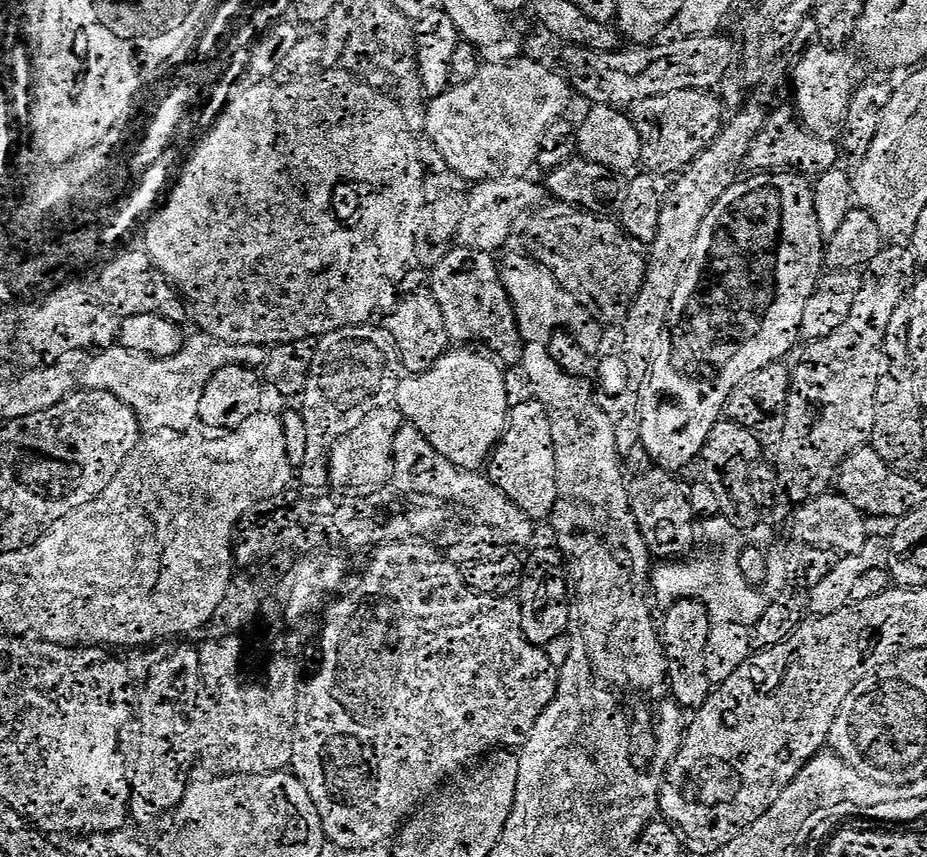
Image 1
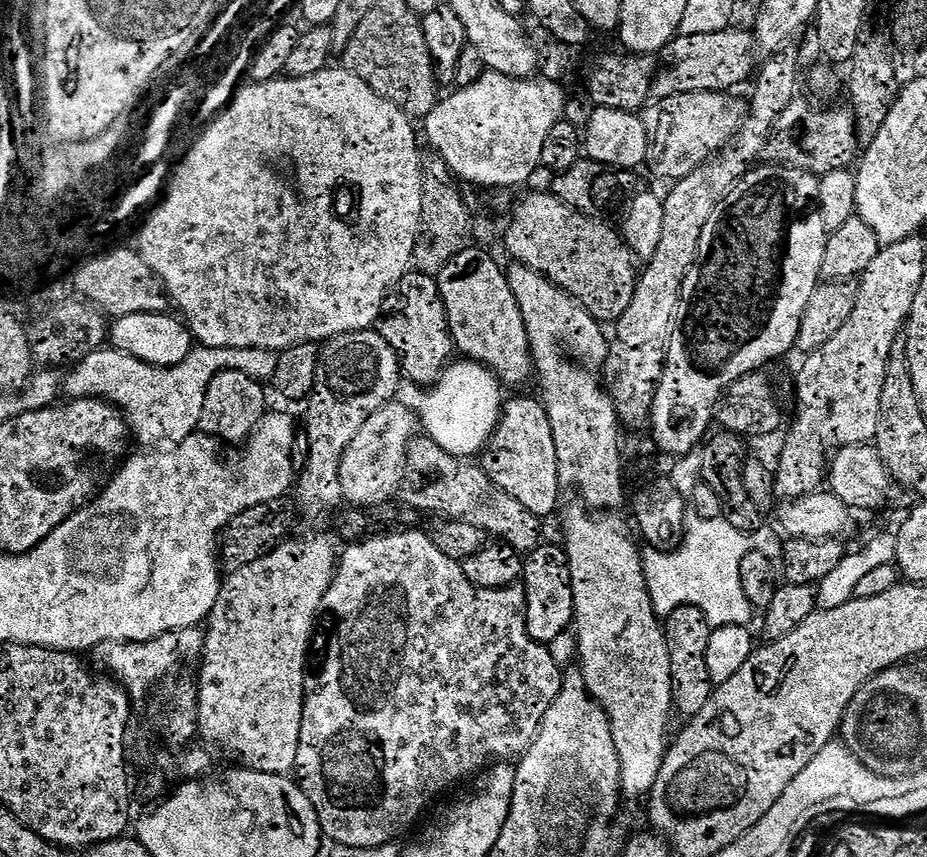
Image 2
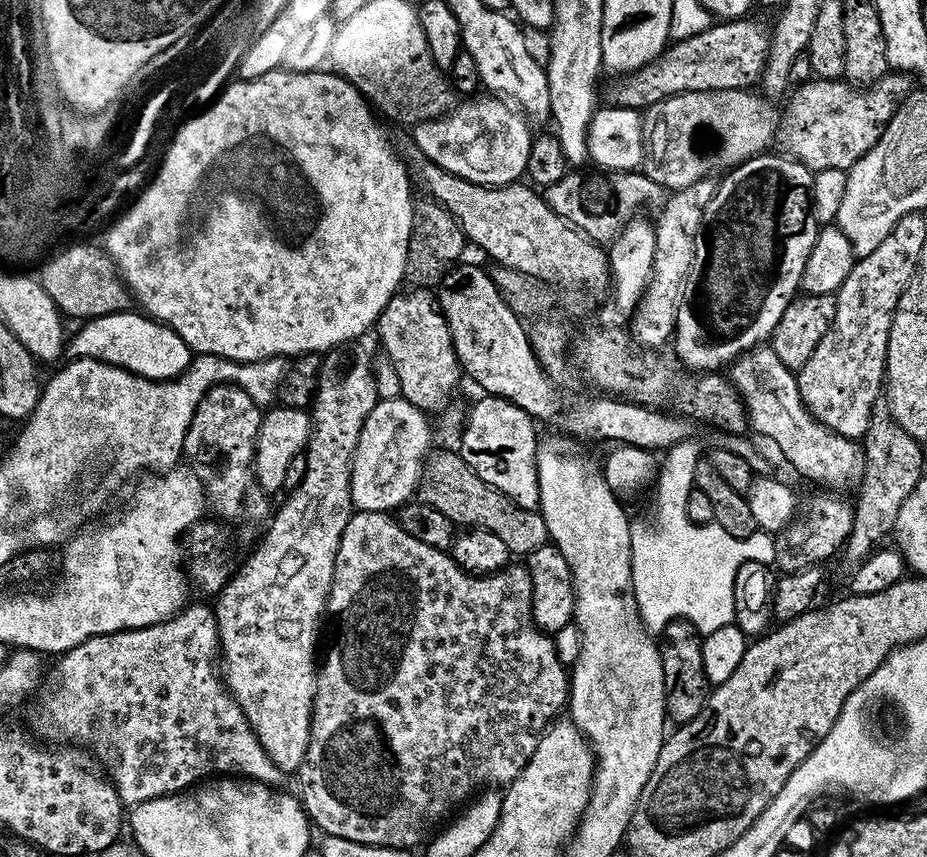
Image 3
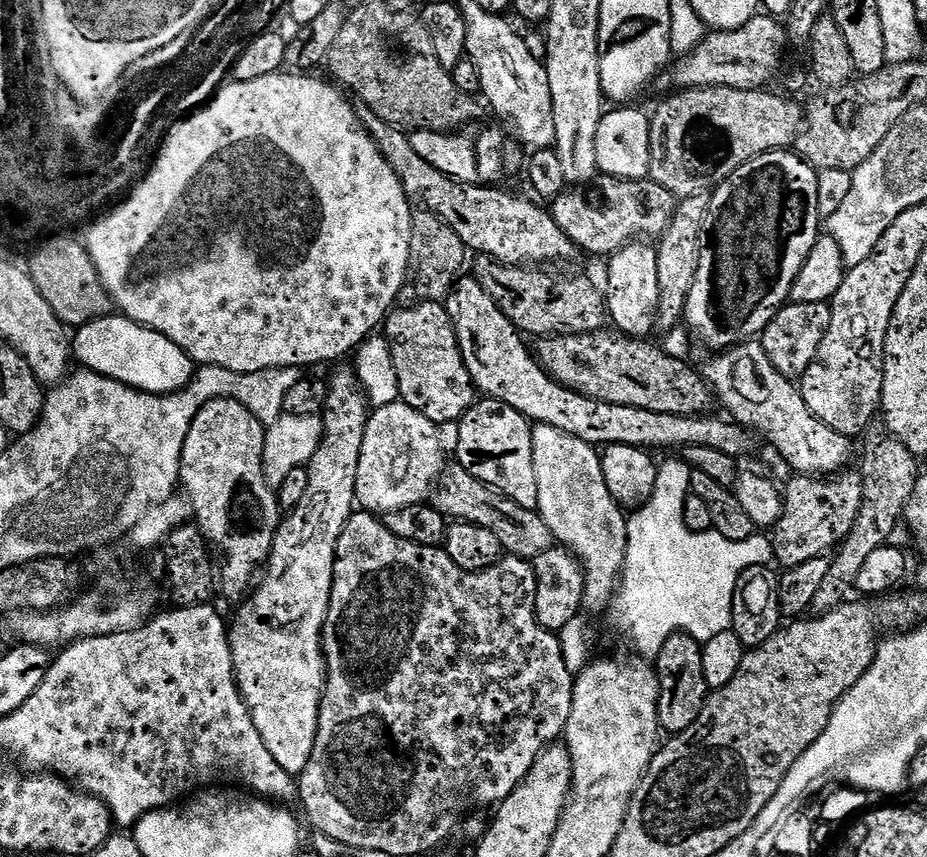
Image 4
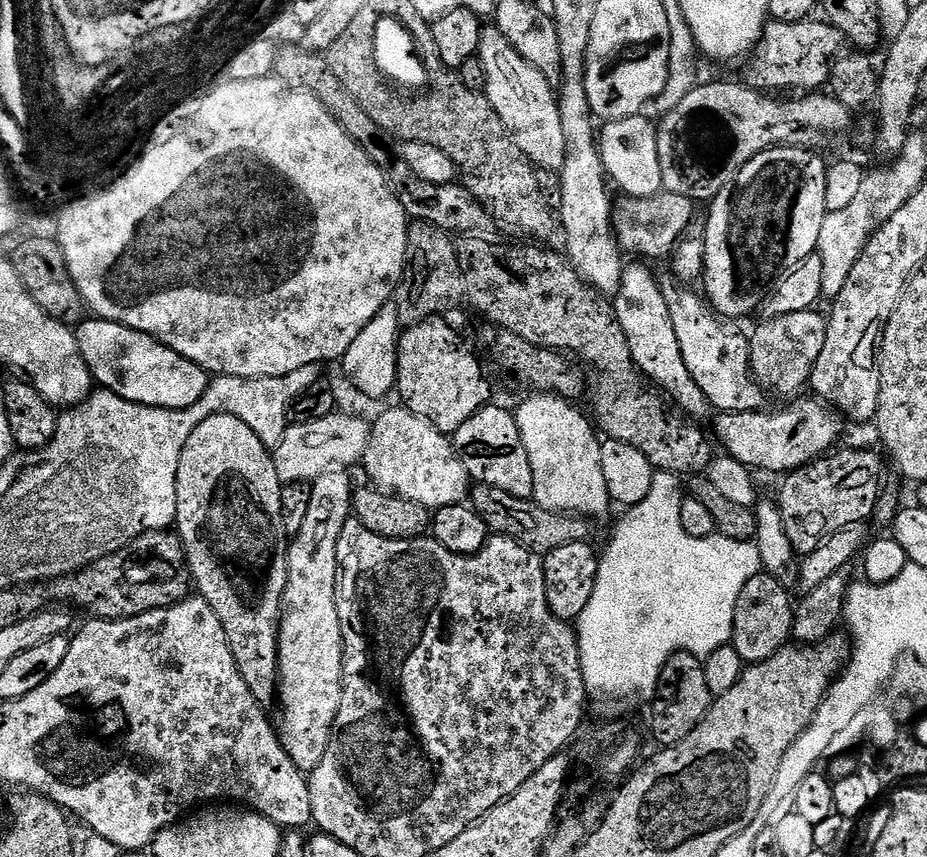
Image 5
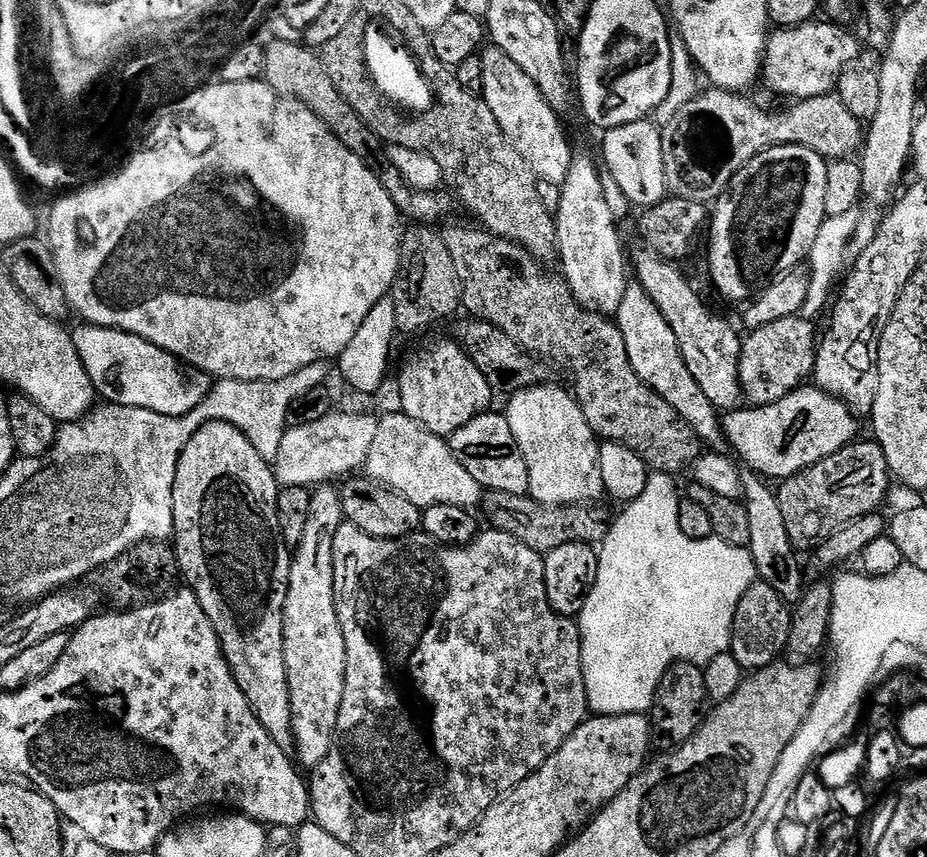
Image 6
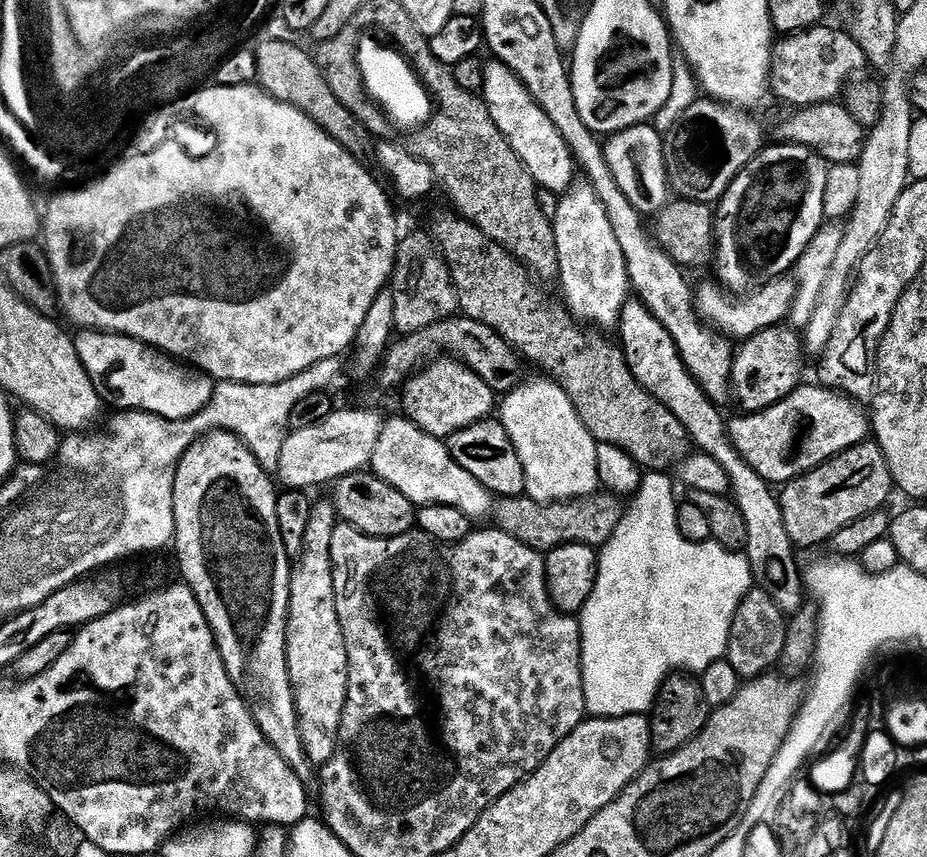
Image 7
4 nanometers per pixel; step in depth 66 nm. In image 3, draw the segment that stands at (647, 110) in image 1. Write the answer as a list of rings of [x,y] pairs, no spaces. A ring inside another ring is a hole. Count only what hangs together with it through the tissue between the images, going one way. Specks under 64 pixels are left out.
[[[752,90],[743,92],[683,92],[680,96],[671,96],[669,100],[665,100],[659,105],[658,111],[655,113],[656,125],[650,128],[650,151],[647,153],[646,175],[654,182],[658,182],[658,186],[662,186],[669,193],[675,194],[686,190],[690,186],[694,186],[698,182],[709,179],[712,172],[728,172],[731,168],[739,169],[747,160],[755,160],[756,157],[765,155],[769,151],[770,146],[773,147],[774,141],[777,139],[778,133],[781,131],[781,113],[776,113],[777,105],[773,101],[765,98],[763,95],[757,94]]]

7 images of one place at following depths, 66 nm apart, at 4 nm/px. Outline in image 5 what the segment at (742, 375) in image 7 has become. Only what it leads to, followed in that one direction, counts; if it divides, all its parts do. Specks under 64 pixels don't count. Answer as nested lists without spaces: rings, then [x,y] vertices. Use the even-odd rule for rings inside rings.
[[[820,310],[791,312],[765,321],[752,340],[750,363],[755,375],[769,389],[777,388],[782,395],[788,396],[811,381],[818,354],[822,354],[822,346],[826,342],[828,321],[825,313],[820,313]]]

